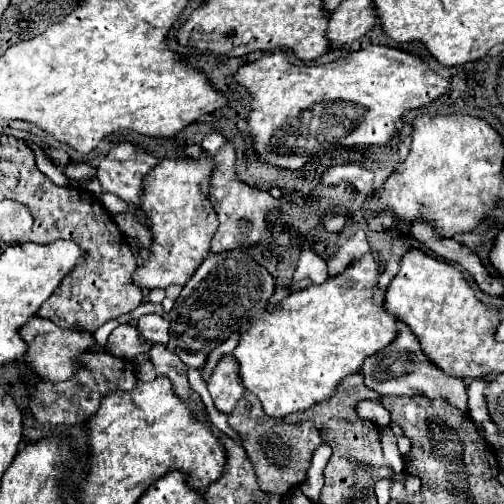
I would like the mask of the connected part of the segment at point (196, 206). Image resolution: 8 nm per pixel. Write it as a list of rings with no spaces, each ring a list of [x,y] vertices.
[[[203,156],[199,162],[191,158],[161,160],[153,172],[145,178],[141,204],[137,206],[151,222],[149,232],[153,244],[149,246],[149,258],[133,272],[133,284],[139,288],[167,288],[171,284],[185,286],[197,266],[211,254],[209,240],[217,230],[217,214],[207,200],[209,174],[213,160]]]

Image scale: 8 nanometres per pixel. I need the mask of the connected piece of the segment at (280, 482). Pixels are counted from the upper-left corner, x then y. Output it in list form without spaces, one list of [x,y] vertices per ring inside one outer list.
[[[245,392],[237,402],[237,406],[229,412],[227,422],[239,434],[241,446],[245,448],[253,464],[253,470],[257,470],[257,486],[261,488],[261,492],[269,492],[281,498],[287,496],[289,490],[293,490],[305,480],[313,450],[319,444],[323,444],[313,422],[287,424],[285,420],[273,420],[263,412],[257,396],[249,392]]]

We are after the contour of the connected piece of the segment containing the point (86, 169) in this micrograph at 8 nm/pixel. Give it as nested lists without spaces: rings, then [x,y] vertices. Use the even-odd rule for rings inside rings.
[[[67,164],[67,168],[65,168],[65,174],[67,174],[71,180],[95,178],[95,172],[97,172],[97,168],[91,166],[91,164]]]

